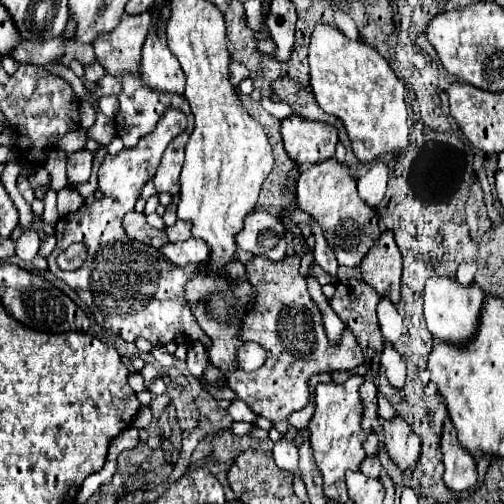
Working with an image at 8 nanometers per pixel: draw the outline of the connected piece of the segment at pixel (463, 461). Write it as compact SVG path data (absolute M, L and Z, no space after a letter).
M449 415L445 417L443 423L441 453L445 463L445 473L443 473L445 485L453 491L471 489L477 483L477 465L473 455L467 449L461 449L461 445L457 443L457 433L453 429Z

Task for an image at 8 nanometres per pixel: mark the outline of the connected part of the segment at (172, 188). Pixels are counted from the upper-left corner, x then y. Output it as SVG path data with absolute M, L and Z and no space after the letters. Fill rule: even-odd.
M191 123L187 125L187 129L183 133L179 133L167 145L163 159L157 167L157 173L153 177L157 193L171 193L171 195L179 193L179 173L183 167L183 149L185 149L185 143L189 139L189 133L191 133Z

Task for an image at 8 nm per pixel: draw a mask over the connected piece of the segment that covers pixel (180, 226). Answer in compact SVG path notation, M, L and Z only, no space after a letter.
M177 219L177 223L171 227L165 227L165 231L169 235L169 241L185 241L191 237L191 221Z

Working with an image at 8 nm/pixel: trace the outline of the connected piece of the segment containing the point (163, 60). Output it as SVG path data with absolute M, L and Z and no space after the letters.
M159 1L159 5L151 9L151 15L153 15L153 27L143 45L139 79L149 89L161 93L183 93L185 89L183 69L179 61L171 55L167 41L163 37L165 21L169 17L169 3Z

